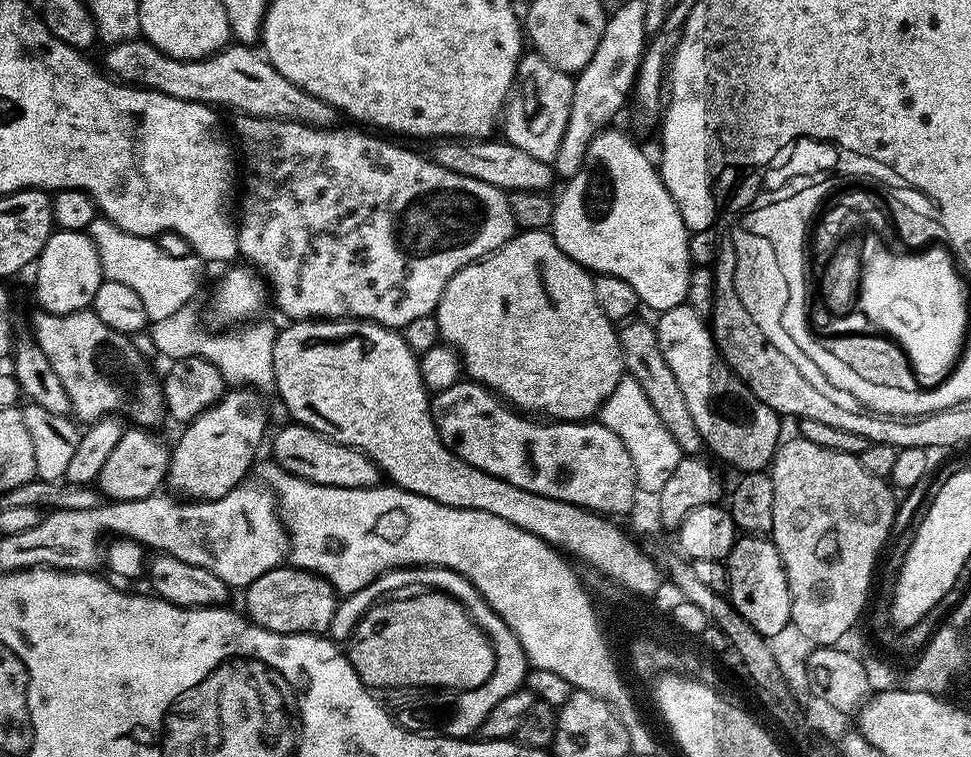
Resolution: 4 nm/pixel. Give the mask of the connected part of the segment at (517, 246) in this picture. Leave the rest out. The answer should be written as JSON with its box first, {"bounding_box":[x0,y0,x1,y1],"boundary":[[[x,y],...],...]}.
{"bounding_box":[434,230,626,421],"boundary":[[[520,230],[513,235],[512,239],[496,249],[491,256],[482,260],[476,260],[468,264],[450,282],[446,282],[446,290],[442,290],[442,298],[438,302],[434,313],[438,322],[438,330],[443,343],[449,348],[455,348],[460,355],[460,362],[467,379],[489,388],[496,393],[505,404],[519,410],[524,414],[535,414],[549,421],[557,420],[586,420],[591,421],[599,413],[600,408],[614,394],[614,386],[626,375],[624,371],[624,359],[620,353],[620,337],[618,328],[613,321],[602,314],[602,306],[598,306],[598,298],[594,298],[594,276],[588,269],[574,262],[568,255],[557,246],[555,238],[548,230]]]}

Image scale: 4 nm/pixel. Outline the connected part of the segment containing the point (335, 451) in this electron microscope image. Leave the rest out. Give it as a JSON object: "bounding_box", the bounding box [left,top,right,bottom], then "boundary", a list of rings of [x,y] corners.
{"bounding_box":[271,422,382,488],"boundary":[[[288,422],[288,425],[273,438],[271,459],[290,474],[322,486],[374,488],[382,480],[380,468],[365,452],[328,440],[319,436],[313,428],[295,422]]]}

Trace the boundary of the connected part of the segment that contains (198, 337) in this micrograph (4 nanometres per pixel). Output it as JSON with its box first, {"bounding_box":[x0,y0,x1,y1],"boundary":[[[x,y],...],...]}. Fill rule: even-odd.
{"bounding_box":[150,306,277,390],"boundary":[[[189,306],[178,310],[178,314],[170,314],[170,318],[155,321],[150,328],[153,346],[162,355],[168,356],[169,361],[181,360],[187,356],[201,356],[206,358],[206,362],[214,362],[214,366],[218,366],[229,385],[247,386],[253,390],[271,389],[274,385],[274,342],[277,325],[248,322],[231,330],[203,332],[194,309],[195,307]]]}

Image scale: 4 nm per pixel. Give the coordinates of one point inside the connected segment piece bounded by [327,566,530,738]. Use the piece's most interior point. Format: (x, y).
(509, 675)

